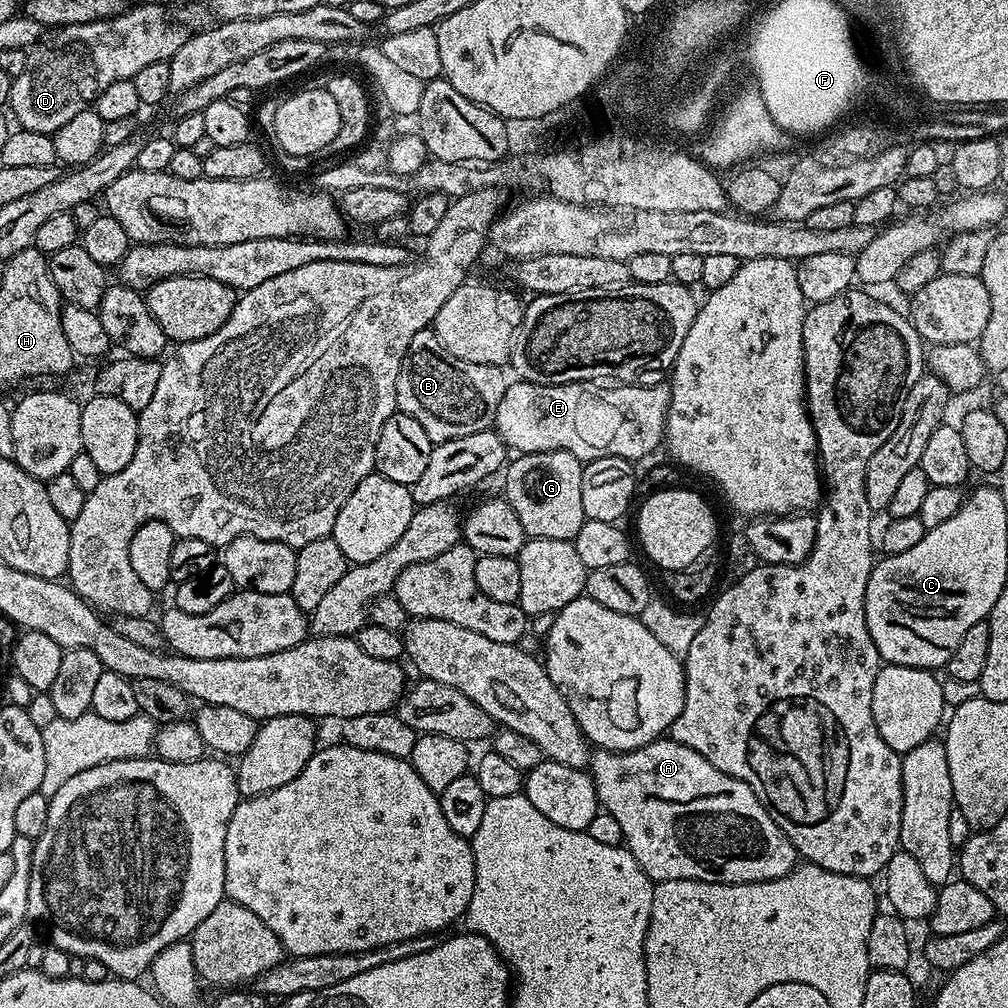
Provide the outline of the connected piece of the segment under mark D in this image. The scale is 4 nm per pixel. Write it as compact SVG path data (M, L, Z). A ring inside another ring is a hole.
M140 4L137 8L129 7L122 15L109 20L66 24L49 31L44 39L27 49L26 70L22 70L22 74L15 76L12 81L8 104L12 108L11 115L14 120L16 115L15 123L26 130L54 133L66 126L66 122L70 122L74 114L89 111L95 105L98 94L106 90L106 86L113 82L131 80L138 74L138 70L151 66L154 62L171 60L178 46L182 46L182 42L186 42L190 35L189 29L183 23L173 20L160 4Z

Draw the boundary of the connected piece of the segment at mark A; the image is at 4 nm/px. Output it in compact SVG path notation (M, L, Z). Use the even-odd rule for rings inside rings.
M661 738L638 750L629 752L593 751L590 756L590 775L600 799L601 809L614 814L618 826L622 829L623 847L627 848L628 853L636 859L638 866L642 866L642 870L653 882L662 880L701 880L719 884L766 882L774 878L782 878L787 872L791 872L798 863L796 847L786 838L786 834L782 834L782 830L774 822L774 818L770 818L770 814L766 814L766 810L762 806L762 802L758 802L754 790L750 790L750 786L746 786L746 782L742 782L738 778L718 770L718 766L706 762L706 758L702 758L702 754L698 754L698 750L690 750L690 746L682 746L677 740Z

